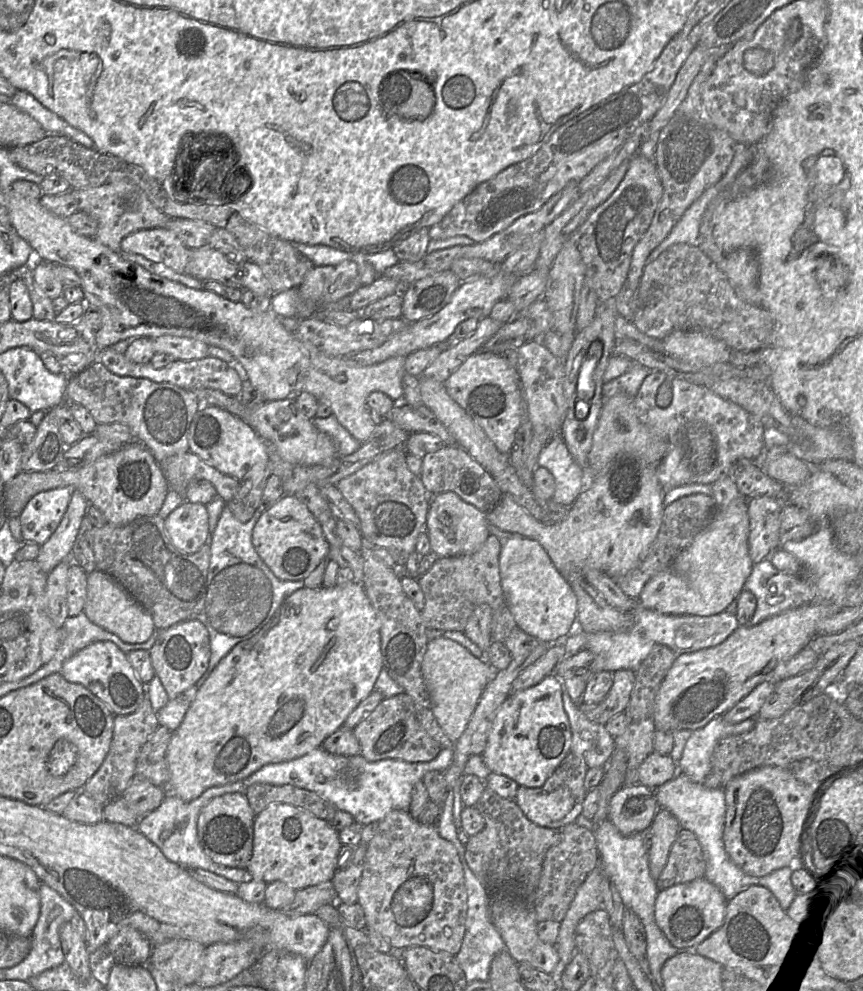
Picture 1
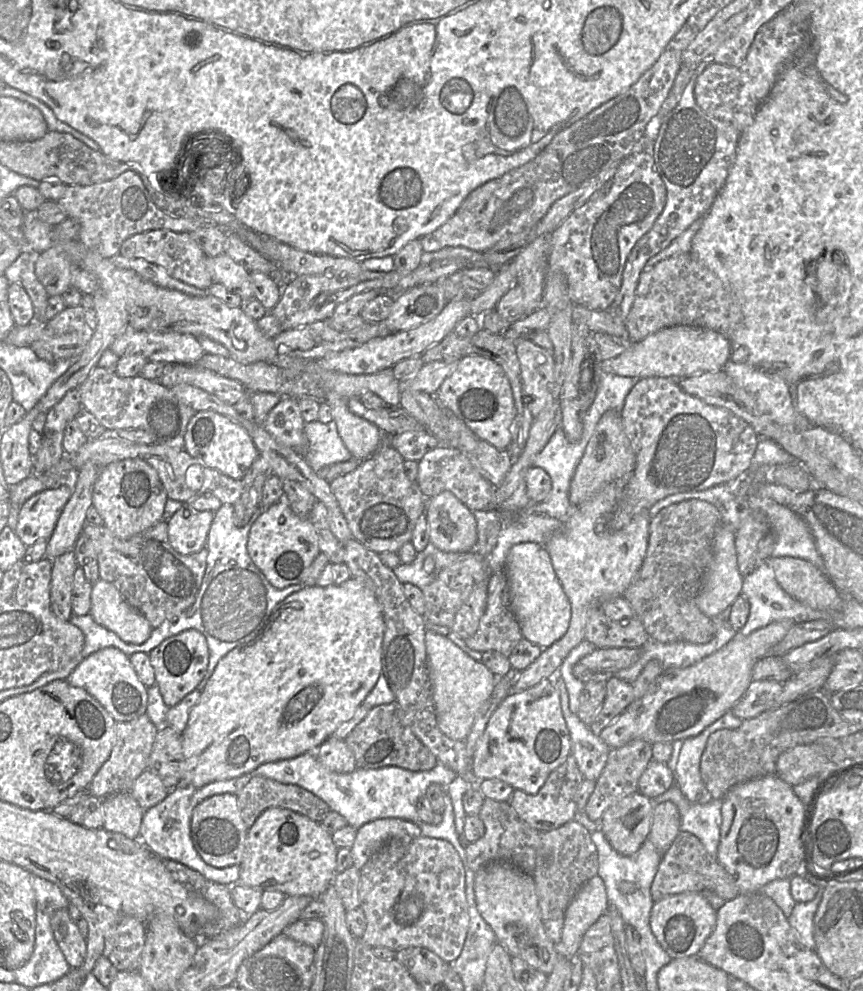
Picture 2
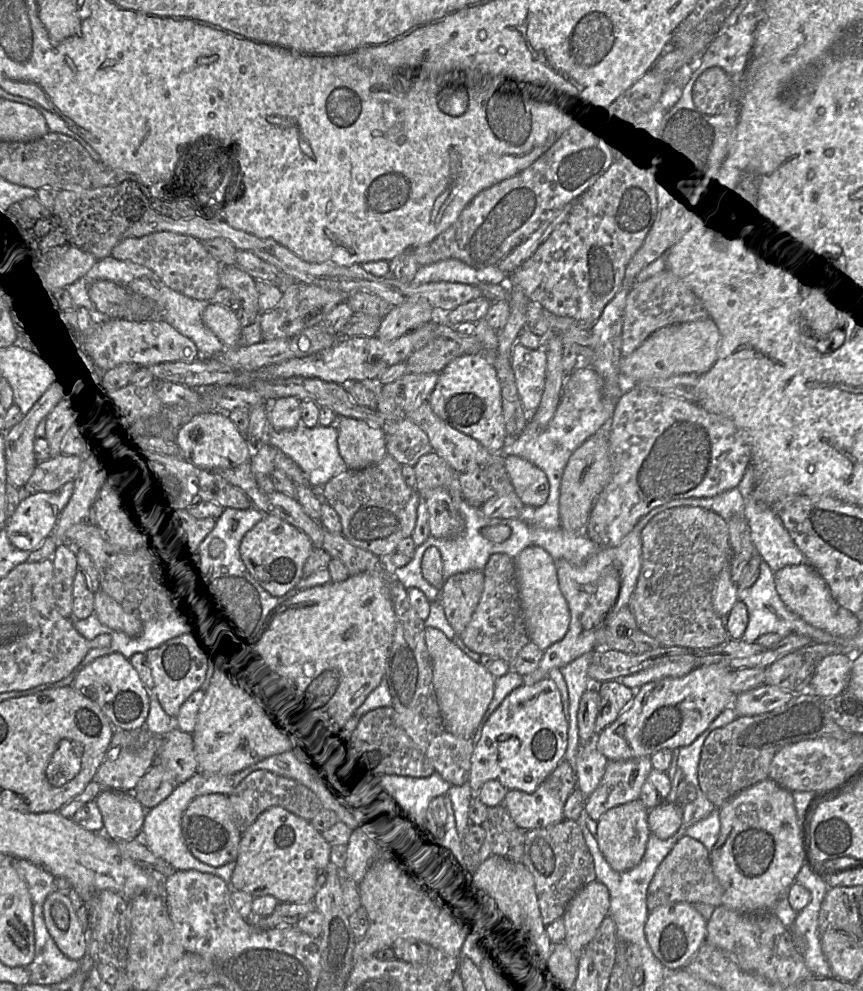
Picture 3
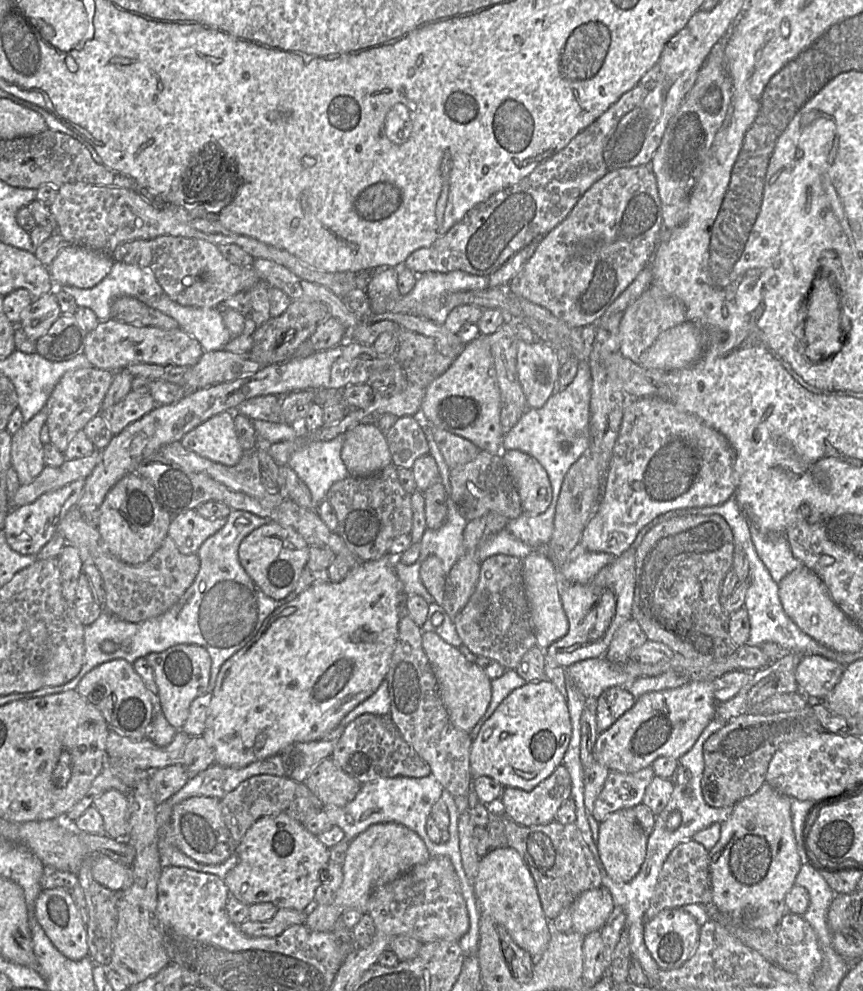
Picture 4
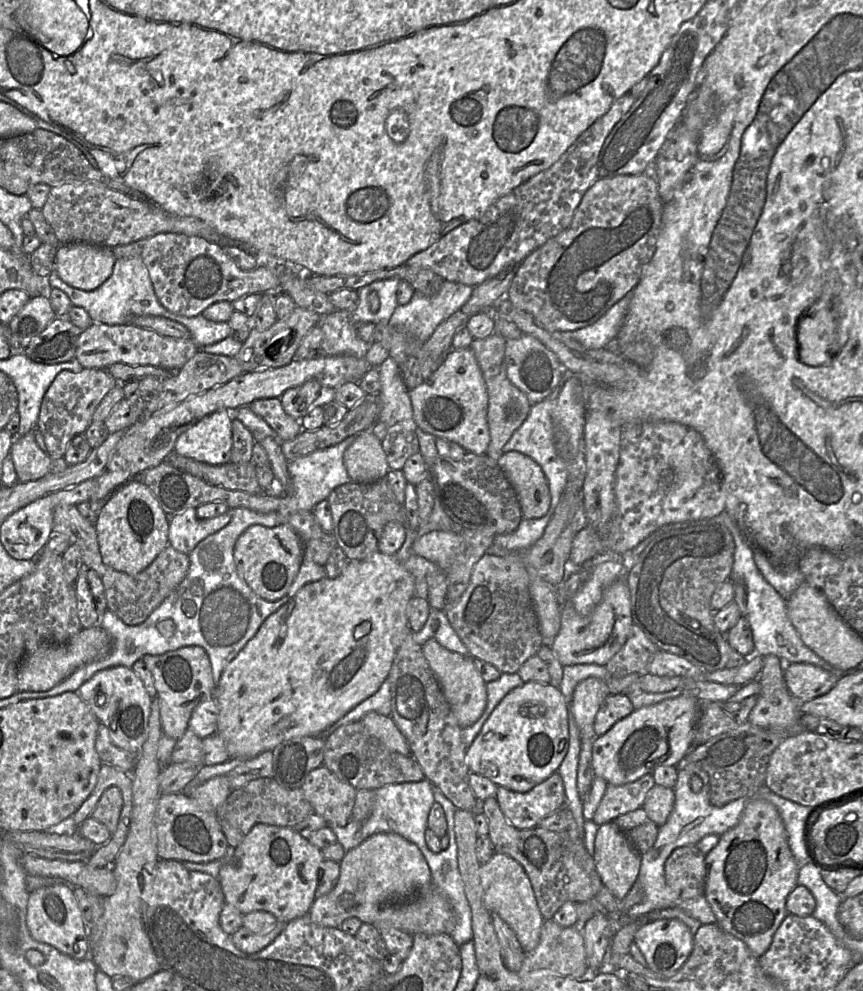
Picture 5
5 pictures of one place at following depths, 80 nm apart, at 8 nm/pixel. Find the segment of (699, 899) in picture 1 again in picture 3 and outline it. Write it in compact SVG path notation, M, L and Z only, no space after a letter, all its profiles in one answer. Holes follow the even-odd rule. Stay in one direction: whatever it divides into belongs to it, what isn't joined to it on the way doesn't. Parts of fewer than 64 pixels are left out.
M688 902L661 905L650 912L645 924L647 942L662 965L670 971L684 968L707 937L707 920Z

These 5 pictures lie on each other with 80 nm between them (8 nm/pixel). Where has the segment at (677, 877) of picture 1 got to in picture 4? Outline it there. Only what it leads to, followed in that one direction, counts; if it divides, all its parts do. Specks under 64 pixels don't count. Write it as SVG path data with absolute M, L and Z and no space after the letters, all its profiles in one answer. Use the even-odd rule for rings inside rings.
M690 839L678 844L666 858L648 910L644 925L665 909L679 908L689 904L709 905L712 902L709 851L697 841Z

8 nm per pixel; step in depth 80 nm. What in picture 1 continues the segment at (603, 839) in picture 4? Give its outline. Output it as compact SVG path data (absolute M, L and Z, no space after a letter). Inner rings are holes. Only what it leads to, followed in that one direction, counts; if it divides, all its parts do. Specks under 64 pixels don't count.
M640 784L623 785L612 796L607 818L624 835L647 832L659 806L654 790Z

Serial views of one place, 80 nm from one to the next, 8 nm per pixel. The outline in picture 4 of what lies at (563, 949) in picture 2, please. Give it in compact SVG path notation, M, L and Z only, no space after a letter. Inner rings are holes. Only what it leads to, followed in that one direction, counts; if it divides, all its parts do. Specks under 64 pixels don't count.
M604 886L581 893L569 907L572 930L583 936L600 930L614 907L611 893Z

